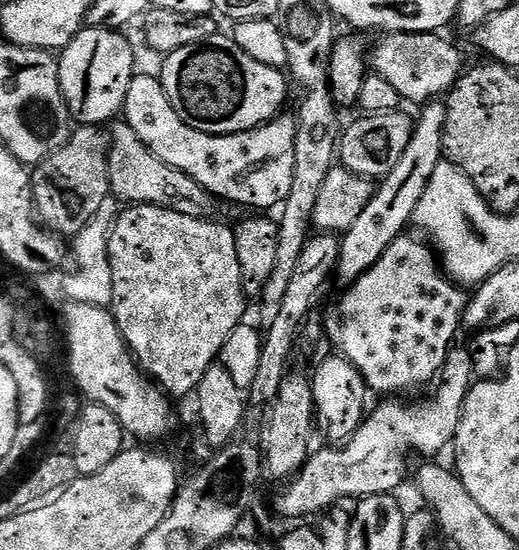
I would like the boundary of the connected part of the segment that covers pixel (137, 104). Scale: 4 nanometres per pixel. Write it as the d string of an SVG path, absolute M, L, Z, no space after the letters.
M137 74L126 93L123 118L142 137L142 141L154 153L162 157L166 165L182 169L198 185L202 185L217 200L229 199L240 207L248 209L279 208L287 199L294 185L294 151L298 123L288 113L281 114L264 124L233 135L211 135L186 125L182 117L170 105L164 87L155 74Z

